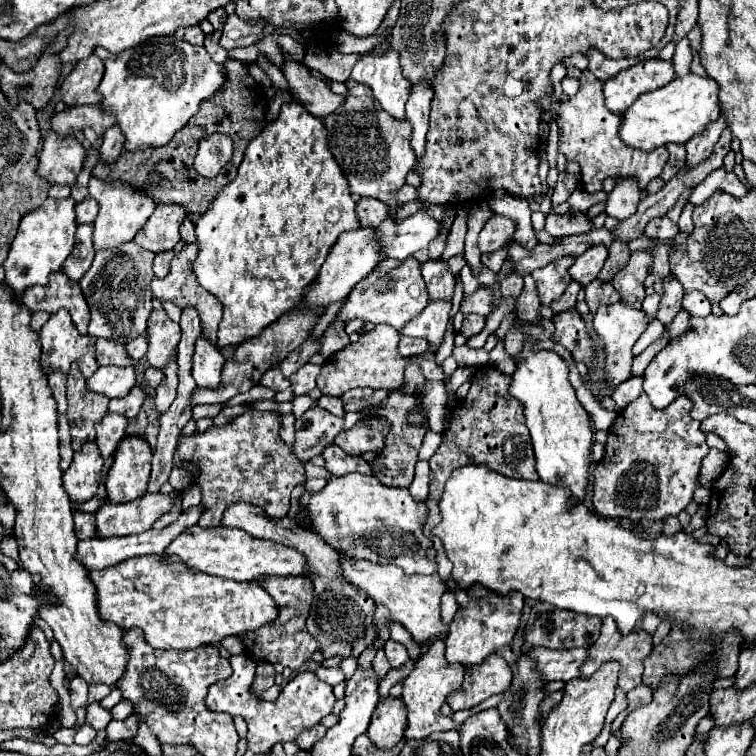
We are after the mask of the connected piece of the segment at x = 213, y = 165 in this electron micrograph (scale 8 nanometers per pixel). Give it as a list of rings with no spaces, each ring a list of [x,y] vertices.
[[[212,133],[204,137],[198,145],[198,155],[194,159],[194,169],[202,177],[216,177],[220,169],[232,159],[232,139],[222,133]]]

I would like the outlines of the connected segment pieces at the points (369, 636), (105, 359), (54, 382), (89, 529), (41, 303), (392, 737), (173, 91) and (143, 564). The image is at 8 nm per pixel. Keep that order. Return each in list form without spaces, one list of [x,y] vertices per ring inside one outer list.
[[[232,503],[232,507],[226,509],[222,525],[244,529],[252,537],[272,539],[276,543],[282,543],[286,547],[292,547],[308,559],[308,577],[314,583],[314,601],[310,607],[310,615],[306,619],[308,633],[320,643],[320,651],[324,657],[358,657],[364,649],[372,647],[378,629],[374,623],[374,609],[376,603],[368,601],[362,591],[356,591],[356,587],[348,585],[340,575],[338,565],[338,553],[324,543],[320,535],[316,535],[308,527],[298,527],[296,521],[290,519],[274,519],[266,511],[260,511],[260,507],[252,507],[250,503]]]
[[[96,339],[96,361],[98,361],[98,365],[118,365],[118,367],[136,365],[136,361],[132,361],[126,355],[124,345],[112,343],[106,339]]]
[[[62,373],[48,375],[48,385],[58,403],[58,413],[64,415],[66,413],[66,375],[62,375]]]
[[[74,511],[74,529],[78,539],[88,539],[88,537],[96,537],[96,527],[94,527],[94,515],[92,513],[84,513],[84,511]]]
[[[62,271],[52,273],[48,285],[28,287],[20,299],[30,311],[46,311],[46,313],[56,313],[58,309],[70,311],[78,333],[80,335],[86,333],[90,321],[88,305],[84,301],[80,285],[68,279]]]
[[[382,699],[372,715],[368,737],[378,749],[394,749],[404,737],[406,729],[406,707],[402,699]]]
[[[156,37],[124,53],[110,55],[104,59],[104,67],[104,79],[98,87],[98,93],[102,97],[100,107],[104,113],[116,117],[116,127],[120,127],[124,135],[124,151],[128,153],[166,145],[174,137],[174,133],[186,127],[190,117],[198,113],[198,105],[204,99],[210,99],[226,79],[224,65],[216,65],[204,47],[196,47],[174,37]]]
[[[156,555],[132,557],[102,571],[90,571],[90,577],[98,589],[98,609],[102,619],[114,621],[124,629],[142,627],[146,641],[154,649],[194,649],[206,643],[220,643],[228,635],[256,631],[278,617],[276,601],[258,581],[236,583],[230,579],[212,579],[212,575],[200,575],[200,571],[184,571],[180,563],[156,563]]]

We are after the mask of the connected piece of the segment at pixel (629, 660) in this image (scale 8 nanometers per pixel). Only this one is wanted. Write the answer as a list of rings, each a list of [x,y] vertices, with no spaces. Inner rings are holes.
[[[606,617],[604,619],[604,625],[602,625],[602,633],[600,633],[600,637],[598,637],[598,641],[588,649],[590,653],[588,653],[588,657],[586,657],[586,661],[582,663],[582,667],[580,667],[580,677],[582,679],[588,679],[600,665],[604,665],[606,661],[618,661],[620,663],[620,673],[618,673],[618,687],[622,689],[622,691],[632,691],[634,687],[638,687],[640,683],[642,683],[642,669],[644,669],[644,659],[652,653],[652,639],[648,637],[648,633],[644,633],[642,629],[640,629],[640,633],[630,633],[628,637],[622,637],[620,633],[618,633],[618,627],[616,627],[616,623],[614,623],[614,619],[612,617]]]

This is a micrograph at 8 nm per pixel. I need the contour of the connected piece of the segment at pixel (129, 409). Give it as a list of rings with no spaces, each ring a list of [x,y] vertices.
[[[134,387],[126,397],[120,397],[120,399],[110,399],[110,405],[108,405],[108,411],[112,413],[120,413],[128,419],[136,417],[140,407],[142,407],[142,401],[144,401],[146,393],[142,391],[142,387]]]

